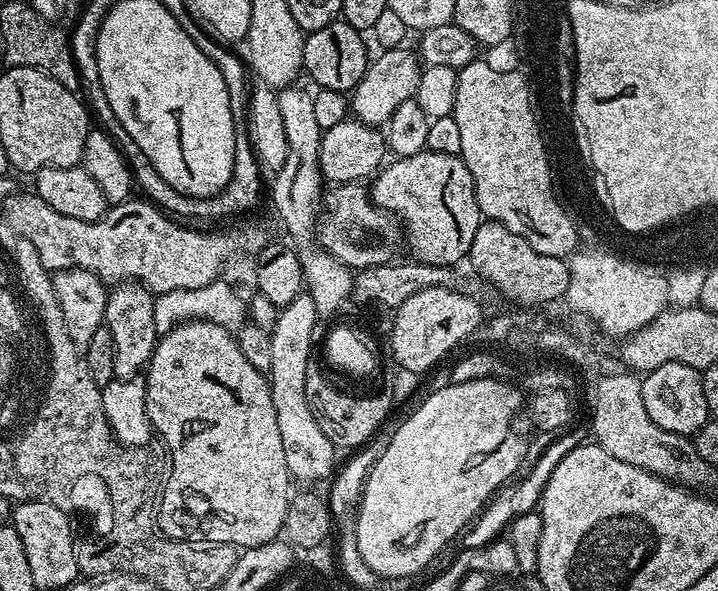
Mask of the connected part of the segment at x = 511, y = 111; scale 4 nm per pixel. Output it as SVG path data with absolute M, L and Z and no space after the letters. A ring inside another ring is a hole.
M475 58L457 71L451 116L454 122L458 122L462 138L459 157L470 170L481 217L498 221L506 230L520 236L534 250L538 250L538 254L571 257L577 251L576 228L568 217L571 216L569 209L563 207L554 191L552 169L540 149L540 140L537 140L536 128L528 110L527 93L524 92L524 81L519 71L503 72L482 58Z

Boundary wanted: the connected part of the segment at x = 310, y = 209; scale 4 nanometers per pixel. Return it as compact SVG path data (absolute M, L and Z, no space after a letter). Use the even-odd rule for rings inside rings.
M289 86L281 89L277 93L279 100L279 110L282 115L282 124L286 131L287 154L286 162L282 166L282 170L278 170L274 174L276 180L272 184L272 204L276 207L276 212L280 215L280 220L293 232L296 236L304 236L308 231L315 229L318 224L318 213L322 208L322 177L320 174L318 162L318 150L321 148L321 138L323 136L323 128L318 126L315 121L314 104L312 95L309 91L302 91L298 86Z

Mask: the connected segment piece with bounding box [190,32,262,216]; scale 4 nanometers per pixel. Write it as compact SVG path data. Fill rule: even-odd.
M209 32L203 36L190 36L194 46L222 70L222 78L226 82L226 90L230 94L230 114L234 118L236 127L236 145L234 146L234 166L232 167L232 177L226 187L220 191L218 196L211 197L210 205L220 216L240 216L243 212L248 212L260 200L260 176L262 169L260 162L256 158L256 151L252 148L252 143L248 141L248 97L250 95L250 83L248 84L249 73L246 71L246 64L232 52L227 52L225 45Z

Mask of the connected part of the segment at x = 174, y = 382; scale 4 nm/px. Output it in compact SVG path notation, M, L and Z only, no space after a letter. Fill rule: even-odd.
M185 320L183 323L177 324L175 327L169 329L168 332L163 333L156 341L156 348L152 351L152 357L148 359L146 365L146 379L144 382L146 386L146 414L148 420L152 424L153 433L160 434L161 438L168 443L168 448L172 451L172 469L168 472L168 481L164 484L164 493L160 496L160 513L156 516L156 524L161 533L167 536L169 540L189 540L190 542L230 542L234 546L238 546L242 550L245 548L257 548L263 544L268 544L270 541L277 539L283 533L284 519L286 518L286 510L288 509L288 502L290 499L290 491L288 492L288 484L290 485L290 477L288 475L288 467L286 466L286 453L282 451L282 437L278 434L278 414L274 414L274 402L272 395L268 389L267 375L258 370L254 370L254 366L250 366L250 362L246 362L246 358L242 355L242 350L238 346L235 335L229 329L223 328L220 325L215 325L214 322L206 320Z

